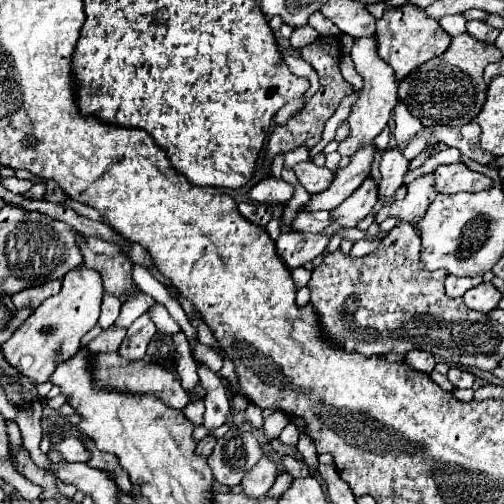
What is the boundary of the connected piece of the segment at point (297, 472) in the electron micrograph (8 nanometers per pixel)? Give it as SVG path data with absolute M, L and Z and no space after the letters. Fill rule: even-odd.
M284 456L282 458L282 466L284 466L284 470L286 470L292 478L308 476L308 474L310 474L306 462L304 462L304 460L298 460L298 458L294 458L294 456Z

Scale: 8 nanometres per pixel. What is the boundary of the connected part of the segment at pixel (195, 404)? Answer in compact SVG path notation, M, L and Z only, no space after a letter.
M192 398L192 402L188 404L188 408L184 408L184 416L194 426L200 426L202 424L202 414L204 414L204 402L200 398Z

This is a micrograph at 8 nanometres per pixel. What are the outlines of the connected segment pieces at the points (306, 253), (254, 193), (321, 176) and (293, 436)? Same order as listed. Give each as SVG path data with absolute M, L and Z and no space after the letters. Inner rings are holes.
M282 232L276 240L276 250L284 264L292 270L314 260L326 250L328 238L324 234L304 234L304 232Z
M268 176L268 178L264 178L264 180L260 180L254 188L250 188L250 192L248 192L248 200L250 202L258 202L258 204L274 204L272 202L272 198L276 200L276 202L288 202L290 198L292 198L292 194L294 194L294 188L292 188L292 184L288 184L288 182L284 182L284 180L278 180L278 178L274 178L274 176ZM252 198L262 198L262 200L252 200Z
M300 162L294 166L294 174L300 180L300 184L306 188L308 194L318 194L324 192L330 184L332 184L332 170L328 168L320 168L314 162Z
M288 422L286 428L282 430L282 434L280 434L278 438L280 438L284 444L288 444L288 446L292 446L292 448L296 450L296 446L298 446L298 436L300 436L298 428L296 428L292 422Z

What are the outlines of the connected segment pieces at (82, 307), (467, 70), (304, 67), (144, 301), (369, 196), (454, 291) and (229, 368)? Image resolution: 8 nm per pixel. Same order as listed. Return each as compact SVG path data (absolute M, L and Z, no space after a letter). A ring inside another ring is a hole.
M78 266L68 272L62 280L62 290L50 298L46 298L32 316L12 334L8 342L2 344L4 356L12 366L20 370L20 374L30 376L36 384L42 384L50 378L50 374L56 368L56 362L64 362L64 358L70 358L80 348L80 338L90 332L100 314L100 304L104 298L102 290L102 276L98 270L88 266Z
M458 34L444 54L424 62L400 82L398 98L412 106L412 114L416 114L426 128L432 124L464 126L478 116L486 100L486 86L482 80L486 64L500 62L500 58L502 54L494 44L480 42L470 34Z
M282 52L282 56L284 56L284 62L288 64L288 68L294 72L294 74L298 74L298 76L306 76L308 80L310 80L310 88L308 88L308 92L306 92L306 100L304 100L304 104L314 96L314 92L318 90L318 74L316 74L316 70L312 68L312 66L308 66L308 62L304 62L302 58L296 58L296 56L292 56L292 54L288 54L288 52Z
M140 292L138 296L130 298L128 304L122 306L120 310L120 318L114 322L114 326L120 326L120 328L128 328L142 312L146 312L150 306L154 304L154 298L150 298L148 294Z
M368 176L368 180L352 196L348 196L340 206L336 206L332 210L332 214L336 214L336 222L324 234L332 236L342 226L346 226L346 228L356 226L358 220L362 220L364 216L370 214L376 200L378 200L378 184L372 176Z
M448 274L444 284L446 284L446 294L448 294L448 296L462 296L464 290L474 288L474 286L478 286L480 282L482 282L480 276L470 278L470 276L452 276L452 274Z
M224 356L224 364L219 374L230 380L230 384L236 388L236 394L243 395L238 384L234 363L226 356Z

